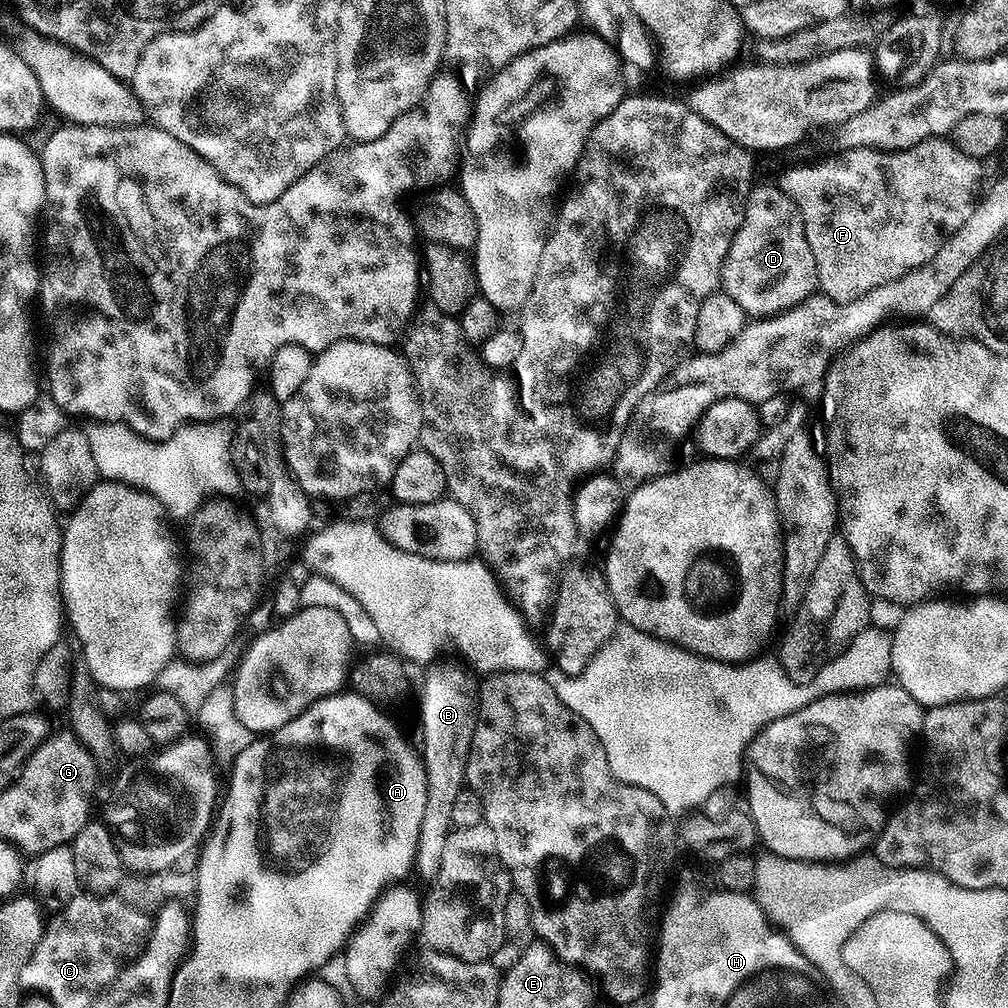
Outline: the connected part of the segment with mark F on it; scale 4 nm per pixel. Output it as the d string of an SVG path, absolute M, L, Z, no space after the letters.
M920 138L911 144L909 148L898 149L896 151L884 151L878 148L847 148L842 152L836 152L833 156L828 156L825 160L816 160L813 164L796 164L793 168L788 168L778 179L778 186L791 198L794 206L802 214L802 226L806 230L806 242L810 242L810 254L814 254L814 266L816 267L816 282L819 291L825 296L829 296L834 302L845 304L862 299L870 290L878 286L886 286L894 283L898 278L902 278L908 272L915 272L918 268L923 268L931 262L934 254L944 245L948 237L953 236L966 222L970 222L970 216L974 214L978 197L981 195L982 187L980 183L984 180L984 168L979 159L970 154L962 154L958 146L953 144L948 138Z

